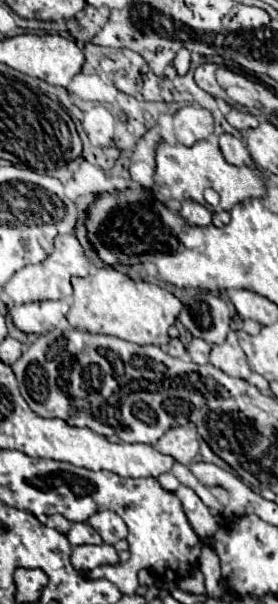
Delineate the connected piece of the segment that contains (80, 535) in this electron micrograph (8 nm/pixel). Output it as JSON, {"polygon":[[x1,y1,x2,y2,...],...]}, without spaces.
{"polygon":[[73,524,71,530,67,532,67,540,73,546,77,546,77,544,99,544,101,542,99,534,87,524]]}

